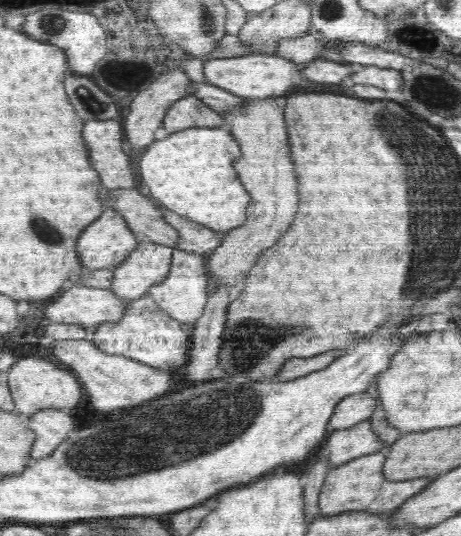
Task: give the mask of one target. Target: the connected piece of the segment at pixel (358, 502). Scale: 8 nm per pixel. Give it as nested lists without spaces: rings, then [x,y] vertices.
[[[381,451],[358,457],[358,459],[352,459],[348,463],[332,468],[327,473],[322,489],[320,490],[318,498],[320,515],[335,516],[344,512],[356,511],[387,515],[432,483],[434,477],[418,477],[406,481],[390,481],[386,479],[382,475],[386,456],[386,453]]]

